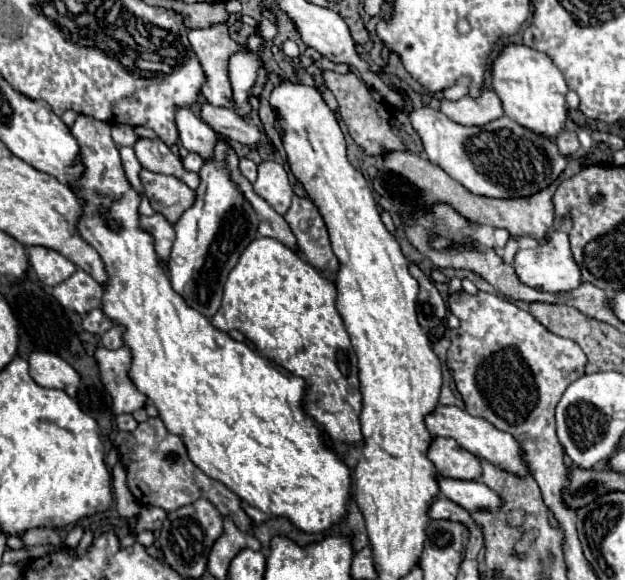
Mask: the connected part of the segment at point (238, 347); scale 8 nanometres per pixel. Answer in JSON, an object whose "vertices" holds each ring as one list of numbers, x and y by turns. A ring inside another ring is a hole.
{"vertices":[[80,116,70,132,82,146,82,158,86,158,86,178,82,178,82,186,72,188,82,200,86,200,78,232,96,248,106,264,110,282,104,290,102,310,114,320,114,324,126,326,124,342,132,350,130,378,136,388,158,408,166,428,172,434,182,436,190,460,204,474,224,482,246,504,260,508,270,516,284,516,298,530,310,534,324,532,342,522,352,496,352,470,336,454,336,450,326,444,326,434,316,420,306,414,306,382,282,372,284,368,264,360,244,342,236,342,228,334,214,330,208,318,186,306,184,298,172,290,166,270,158,262,154,240,138,226,140,194,134,192,130,182,126,182,118,148,110,136,110,124,90,116],[102,212,106,212,114,222,112,226,100,216]]}

